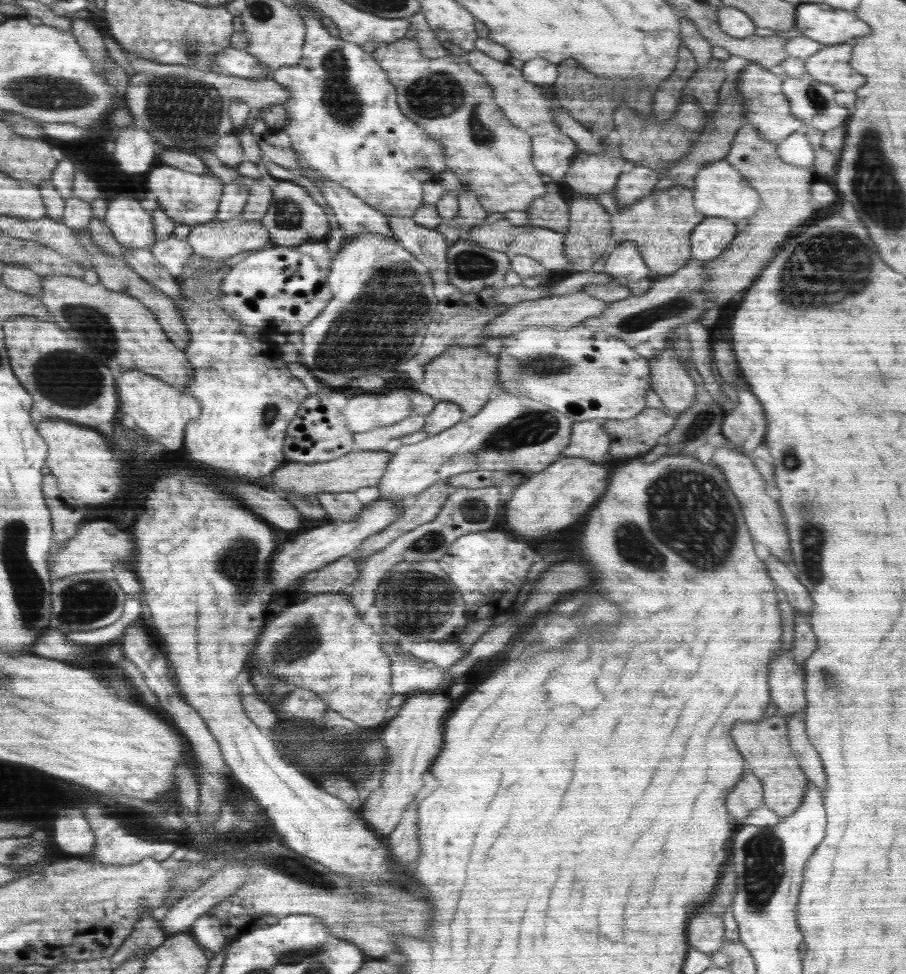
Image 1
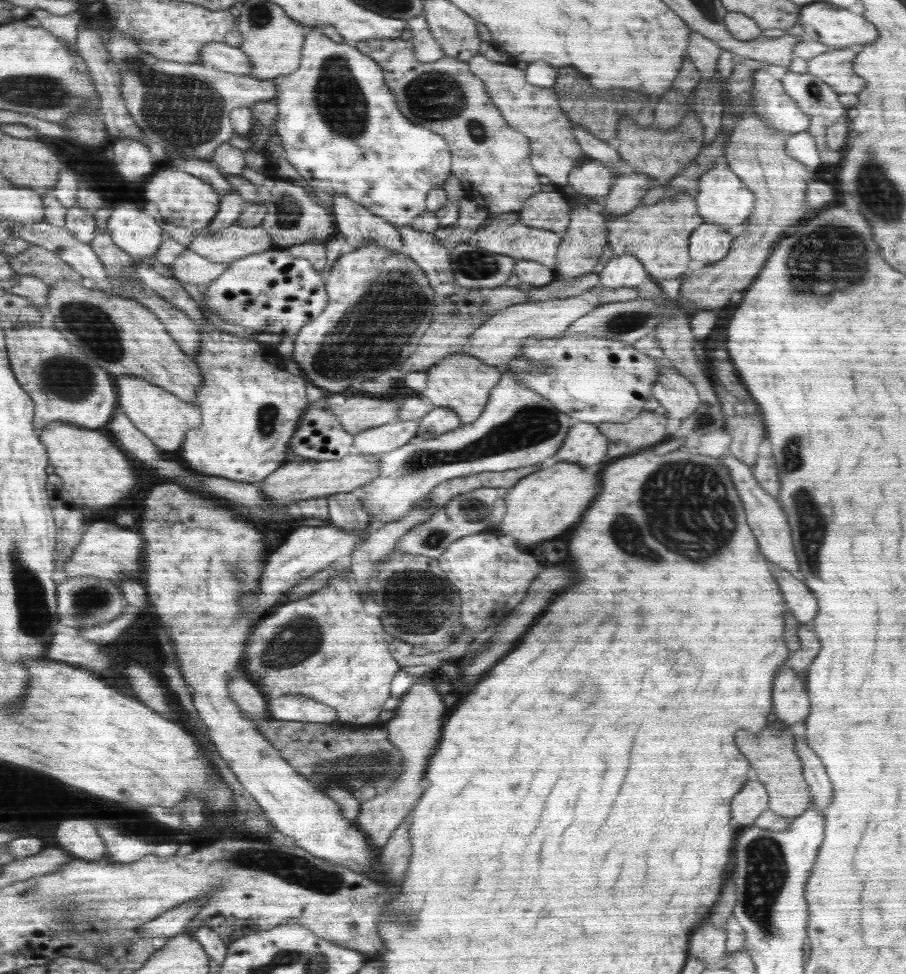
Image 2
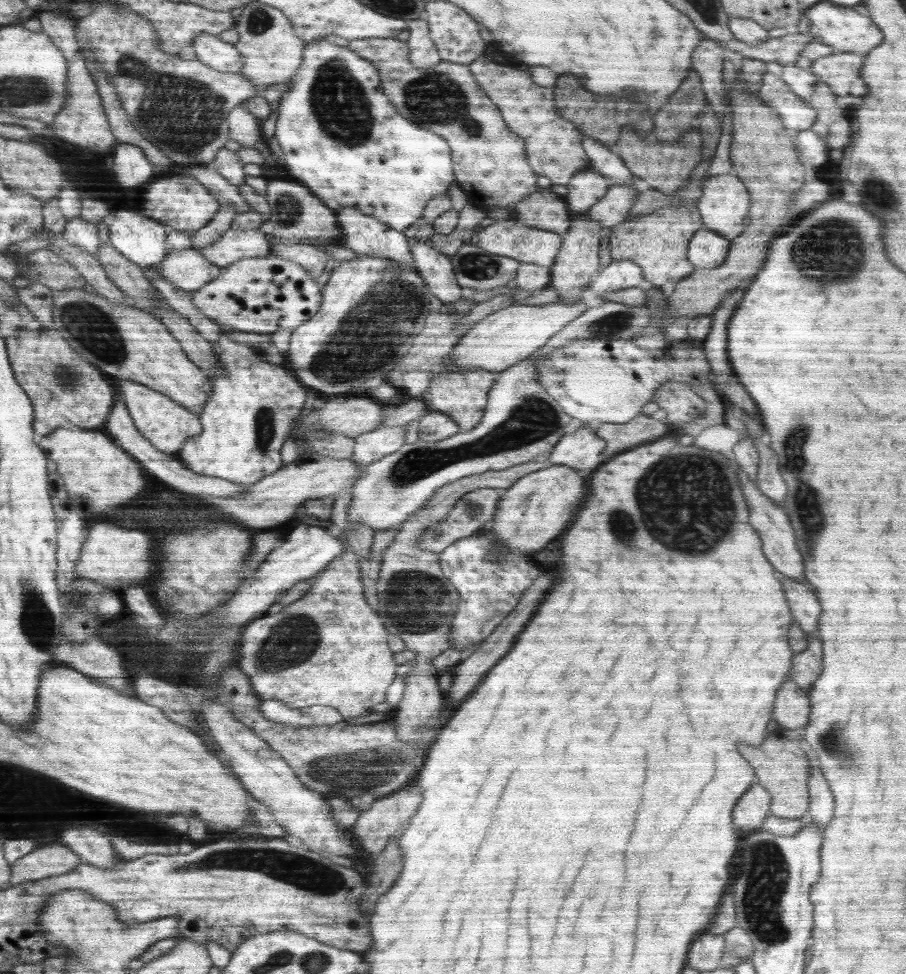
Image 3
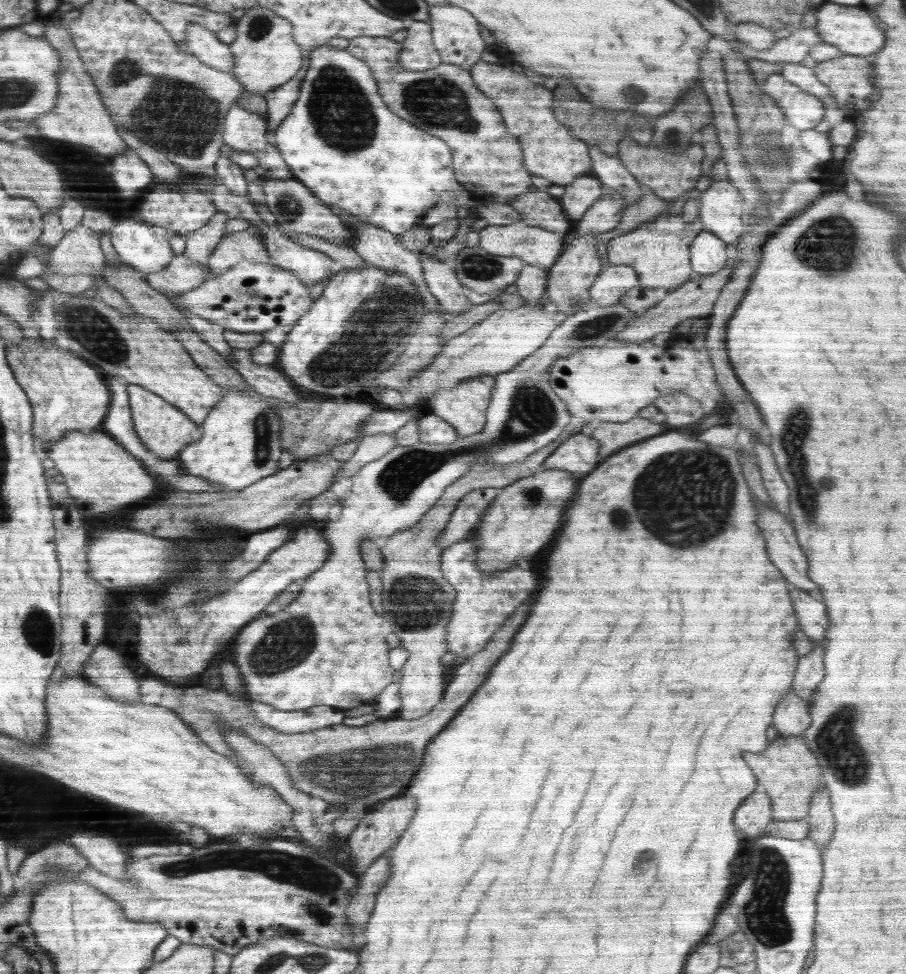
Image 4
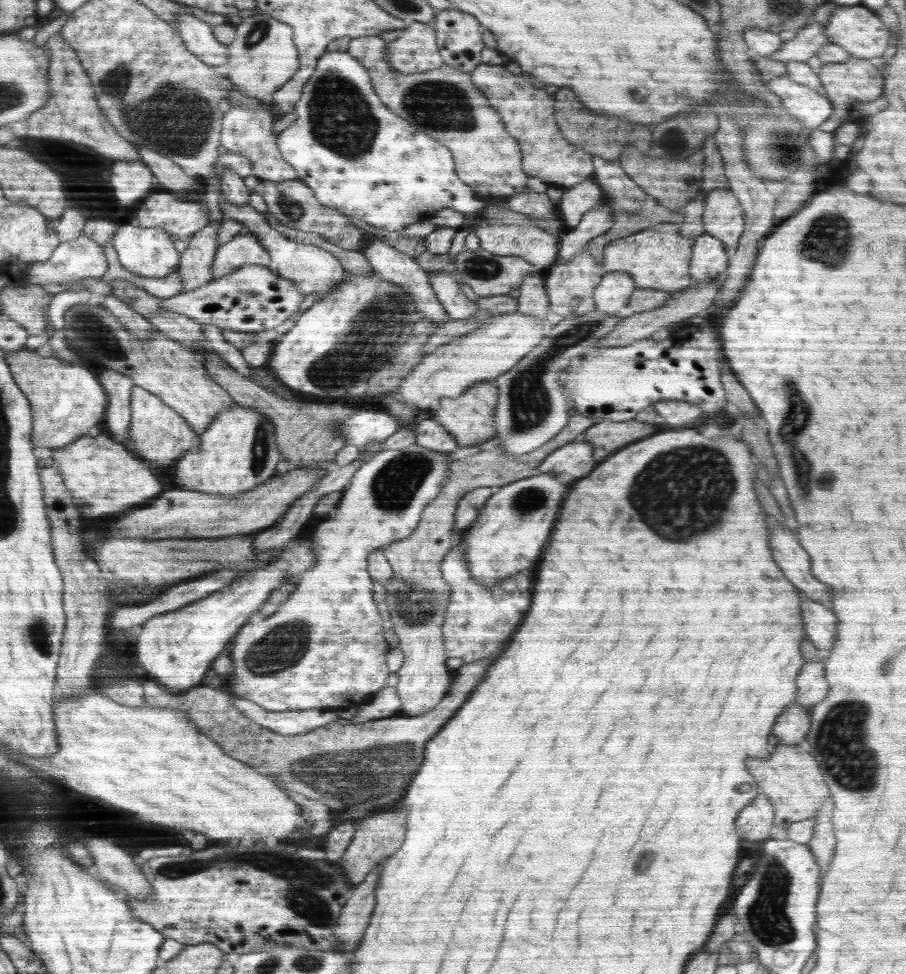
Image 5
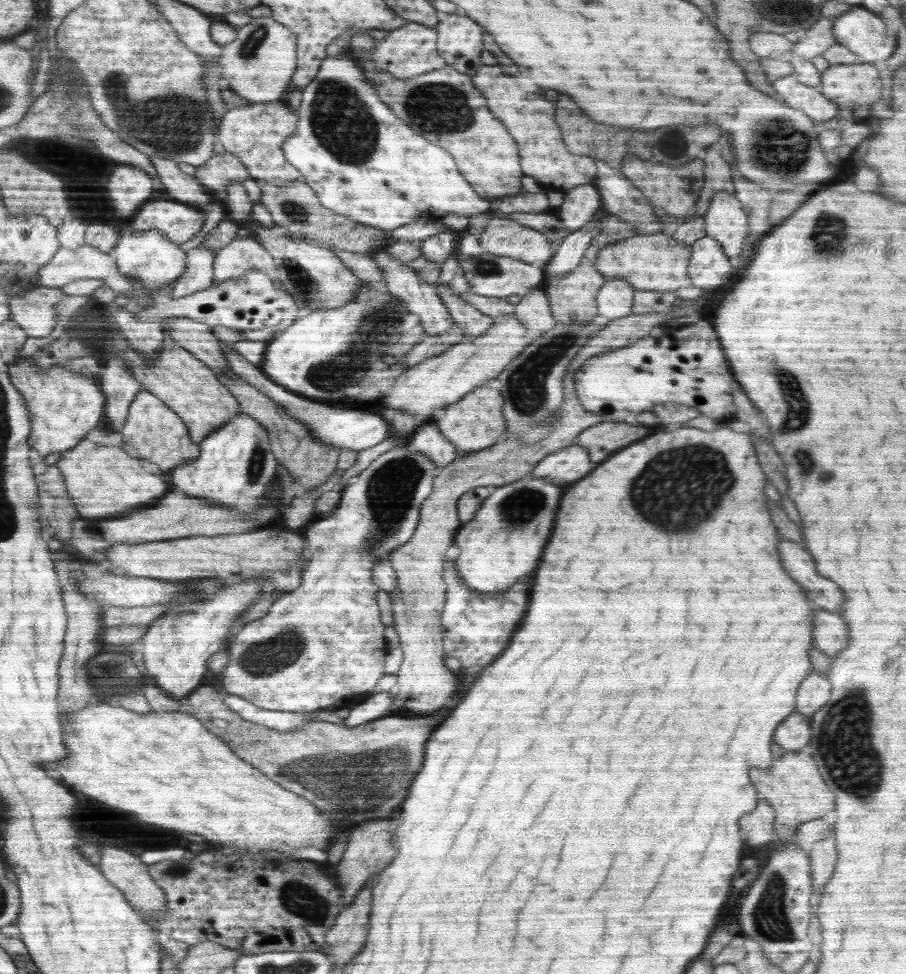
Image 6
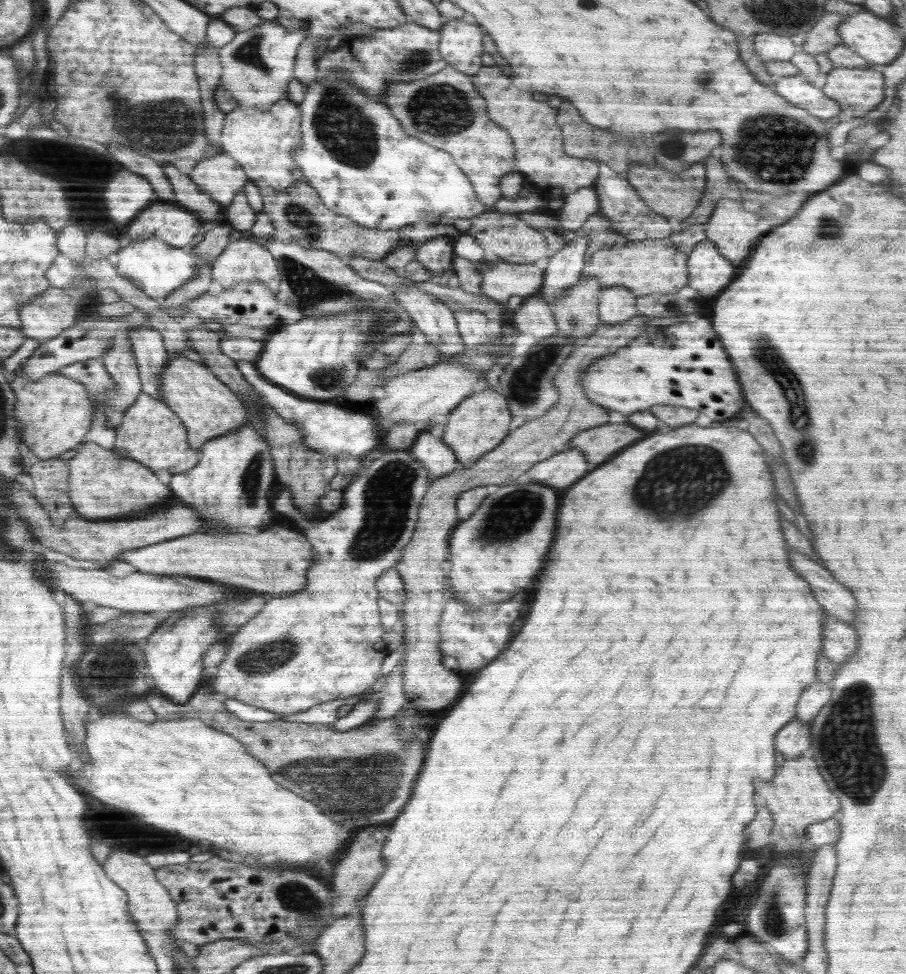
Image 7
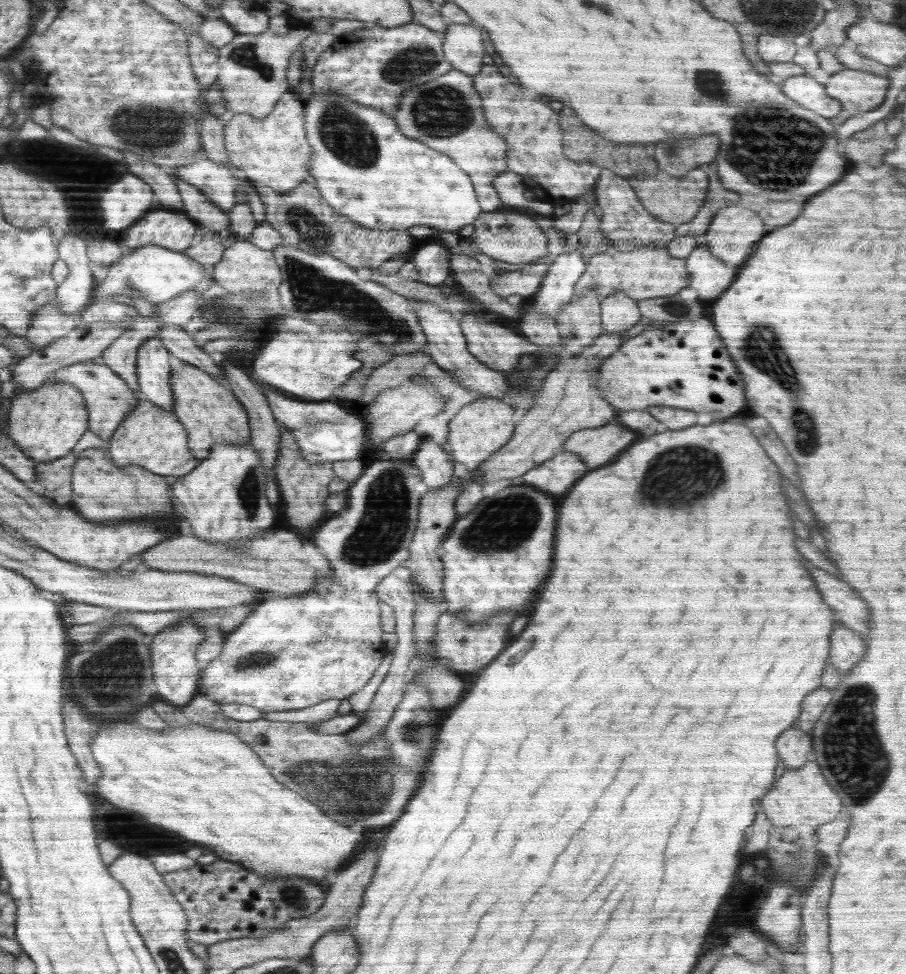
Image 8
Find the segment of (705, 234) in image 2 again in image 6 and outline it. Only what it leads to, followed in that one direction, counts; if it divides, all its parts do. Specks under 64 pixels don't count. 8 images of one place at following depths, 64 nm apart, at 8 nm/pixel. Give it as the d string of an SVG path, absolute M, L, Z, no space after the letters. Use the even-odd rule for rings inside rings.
M706 235L691 245L687 275L691 286L702 291L714 291L729 282L733 276L732 260L724 255L717 240Z

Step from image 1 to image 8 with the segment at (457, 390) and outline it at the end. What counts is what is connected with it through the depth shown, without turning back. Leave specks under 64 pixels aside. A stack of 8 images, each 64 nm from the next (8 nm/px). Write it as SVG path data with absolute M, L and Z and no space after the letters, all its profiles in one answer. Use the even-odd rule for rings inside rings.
M480 398L463 406L448 423L449 433L445 443L453 460L464 464L472 478L480 476L480 464L498 452L514 436L515 426L513 408L503 401Z

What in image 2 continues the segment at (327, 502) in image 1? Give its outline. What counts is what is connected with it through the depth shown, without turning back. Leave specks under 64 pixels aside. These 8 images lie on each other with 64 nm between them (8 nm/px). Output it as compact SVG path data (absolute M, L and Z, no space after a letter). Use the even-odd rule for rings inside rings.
M338 493L326 496L328 499L328 516L332 524L340 526L342 530L352 532L356 530L356 546L368 539L368 514L362 508L362 502L352 493Z

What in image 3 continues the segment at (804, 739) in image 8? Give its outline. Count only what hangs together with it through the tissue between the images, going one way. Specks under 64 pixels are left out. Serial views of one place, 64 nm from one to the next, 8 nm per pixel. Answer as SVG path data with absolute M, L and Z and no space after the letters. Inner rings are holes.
M788 680L776 696L774 704L774 720L778 722L777 726L792 731L804 728L808 724L810 711L807 692L800 690L796 682Z

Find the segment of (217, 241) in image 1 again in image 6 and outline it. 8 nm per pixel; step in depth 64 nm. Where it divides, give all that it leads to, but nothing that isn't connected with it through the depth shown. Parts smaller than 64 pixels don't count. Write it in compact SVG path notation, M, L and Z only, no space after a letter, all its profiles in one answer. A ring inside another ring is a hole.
M241 233L230 241L224 248L220 248L214 255L213 284L218 285L225 280L236 280L248 275L251 271L259 271L270 279L277 281L277 269L270 253L249 233Z

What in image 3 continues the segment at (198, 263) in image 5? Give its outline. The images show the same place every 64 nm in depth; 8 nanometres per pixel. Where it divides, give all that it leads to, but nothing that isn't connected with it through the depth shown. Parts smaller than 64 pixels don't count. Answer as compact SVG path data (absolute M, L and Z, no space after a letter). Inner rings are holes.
M219 206L218 212L204 225L192 233L190 237L190 249L200 253L202 248L214 244L224 232L231 228L232 219L236 216L236 212L230 206Z

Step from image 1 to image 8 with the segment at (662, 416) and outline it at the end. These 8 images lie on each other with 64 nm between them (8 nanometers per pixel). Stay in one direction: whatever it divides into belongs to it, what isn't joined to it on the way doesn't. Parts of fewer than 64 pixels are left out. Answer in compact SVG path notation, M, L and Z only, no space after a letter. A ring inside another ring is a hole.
M613 421L598 428L582 429L568 437L562 452L580 456L586 468L594 470L614 461L626 446L638 440L638 434L630 428Z

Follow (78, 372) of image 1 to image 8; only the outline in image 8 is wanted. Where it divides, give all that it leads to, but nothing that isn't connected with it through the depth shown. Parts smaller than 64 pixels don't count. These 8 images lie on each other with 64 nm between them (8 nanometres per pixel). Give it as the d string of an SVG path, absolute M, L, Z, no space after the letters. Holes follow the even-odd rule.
M45 381L31 392L20 393L14 389L10 394L11 412L7 435L16 442L25 456L37 463L52 463L66 456L88 430L84 396L72 384Z

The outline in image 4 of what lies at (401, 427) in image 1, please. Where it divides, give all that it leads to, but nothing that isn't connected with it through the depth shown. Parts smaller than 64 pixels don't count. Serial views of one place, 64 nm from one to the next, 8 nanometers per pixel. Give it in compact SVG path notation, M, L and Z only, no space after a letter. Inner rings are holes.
M392 432L392 434L374 434L374 436L368 435L364 436L362 440L358 440L354 456L342 463L342 469L334 475L330 487L344 480L344 478L351 477L365 464L378 460L378 458L394 449L396 447L394 446L394 437L396 437L396 432Z

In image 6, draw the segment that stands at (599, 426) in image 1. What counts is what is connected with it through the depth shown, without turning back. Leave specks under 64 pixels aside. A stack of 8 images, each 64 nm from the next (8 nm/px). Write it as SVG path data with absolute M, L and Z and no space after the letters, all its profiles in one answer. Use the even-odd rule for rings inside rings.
M573 443L562 450L552 452L536 463L536 467L524 475L523 479L545 478L566 489L575 481L584 478L592 470L588 458L590 458L588 450L584 446Z

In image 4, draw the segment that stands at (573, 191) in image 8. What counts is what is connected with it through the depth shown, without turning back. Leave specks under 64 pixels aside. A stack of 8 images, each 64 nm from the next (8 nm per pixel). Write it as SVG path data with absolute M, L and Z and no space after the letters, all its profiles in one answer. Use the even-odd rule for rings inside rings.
M478 61L469 72L474 84L482 92L494 100L496 108L500 110L508 132L520 140L522 152L524 152L524 166L534 176L544 176L552 184L560 184L567 187L578 176L591 175L592 161L588 154L588 143L576 139L566 125L558 124L554 112L550 110L552 100L550 92L538 84L534 90L534 84L528 82L524 74L512 72L504 66L496 63Z

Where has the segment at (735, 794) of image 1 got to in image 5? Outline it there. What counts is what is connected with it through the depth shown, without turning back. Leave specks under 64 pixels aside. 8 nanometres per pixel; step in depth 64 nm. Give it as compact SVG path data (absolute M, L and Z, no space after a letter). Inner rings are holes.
M760 792L752 804L738 814L736 824L742 828L742 834L746 834L746 840L751 843L764 842L775 836L774 812L766 795Z

